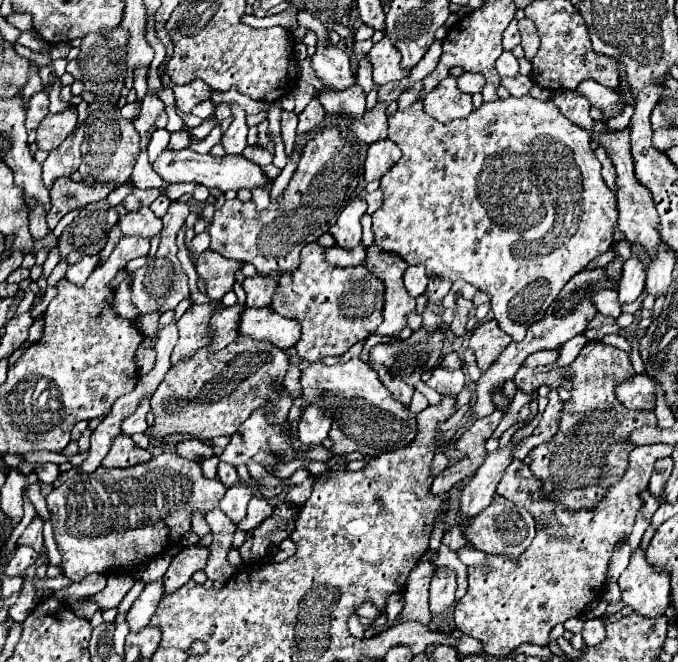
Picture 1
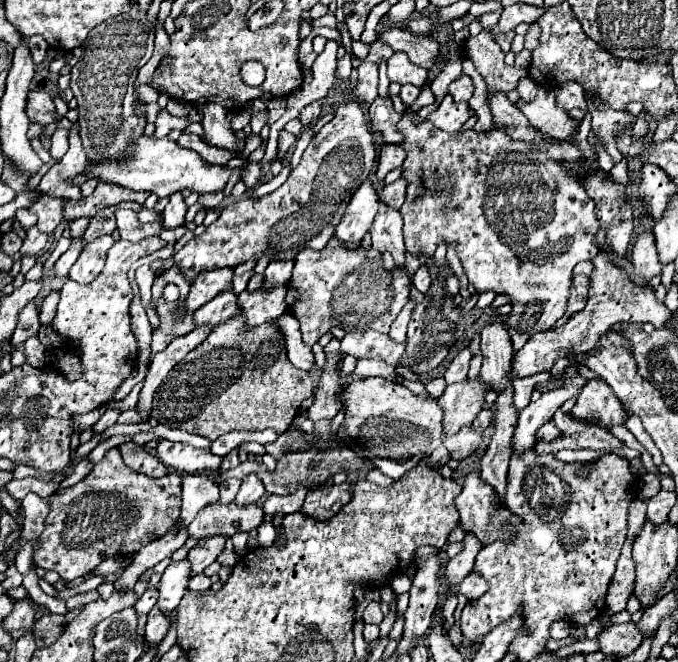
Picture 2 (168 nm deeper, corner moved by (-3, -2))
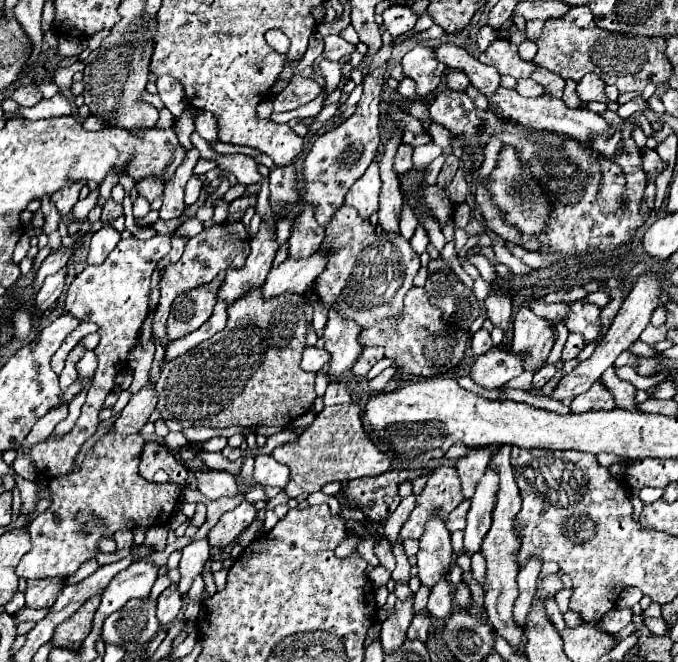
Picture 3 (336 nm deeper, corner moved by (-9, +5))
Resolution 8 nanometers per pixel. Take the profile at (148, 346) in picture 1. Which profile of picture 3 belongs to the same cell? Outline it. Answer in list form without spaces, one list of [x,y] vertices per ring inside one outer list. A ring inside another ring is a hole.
[[[216,276],[214,282],[194,288],[186,294],[180,294],[170,310],[168,318],[168,338],[178,340],[184,338],[184,334],[190,334],[198,330],[212,314],[212,308],[216,304],[216,290],[220,290],[224,282],[224,276]]]

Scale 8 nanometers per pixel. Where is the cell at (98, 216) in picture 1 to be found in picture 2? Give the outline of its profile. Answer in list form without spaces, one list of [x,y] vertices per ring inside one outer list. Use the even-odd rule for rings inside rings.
[[[104,207],[96,213],[94,219],[90,219],[86,231],[82,233],[82,243],[88,245],[90,241],[102,237],[102,235],[110,235],[116,229],[116,217],[114,217],[114,209],[112,207]]]

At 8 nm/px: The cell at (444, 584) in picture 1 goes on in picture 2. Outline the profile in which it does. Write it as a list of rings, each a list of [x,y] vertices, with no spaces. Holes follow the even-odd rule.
[[[468,535],[464,539],[464,549],[460,555],[456,555],[454,559],[450,559],[444,567],[444,585],[448,591],[456,591],[456,587],[462,583],[462,579],[472,571],[474,567],[474,559],[478,555],[478,551],[482,549],[482,545],[478,543],[478,539],[474,535]]]

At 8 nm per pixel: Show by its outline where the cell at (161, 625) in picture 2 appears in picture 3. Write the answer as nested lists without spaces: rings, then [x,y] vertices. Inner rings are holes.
[[[170,584],[158,598],[158,620],[162,626],[168,626],[176,620],[182,608],[182,594],[178,592],[176,584]]]

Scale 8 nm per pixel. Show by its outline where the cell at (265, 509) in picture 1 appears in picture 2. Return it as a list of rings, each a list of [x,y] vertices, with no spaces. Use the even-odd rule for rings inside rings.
[[[212,503],[206,509],[202,509],[186,529],[190,539],[200,541],[214,535],[232,537],[238,531],[250,533],[252,529],[258,529],[262,523],[264,523],[264,511],[258,505],[248,505],[244,509],[238,509],[234,503],[230,505]]]

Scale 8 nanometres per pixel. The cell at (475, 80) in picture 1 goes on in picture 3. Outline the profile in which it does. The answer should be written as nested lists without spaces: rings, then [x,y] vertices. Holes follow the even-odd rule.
[[[456,70],[456,72],[450,72],[446,76],[446,86],[452,88],[452,90],[456,90],[456,92],[464,92],[468,88],[468,84],[470,84],[470,80],[468,80],[468,76],[464,72]]]

